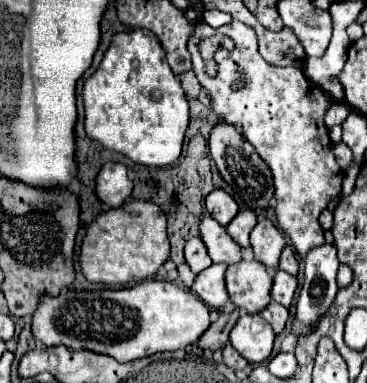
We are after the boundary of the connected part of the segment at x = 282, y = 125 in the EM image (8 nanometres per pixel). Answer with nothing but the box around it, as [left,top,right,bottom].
[188,21,343,259]

